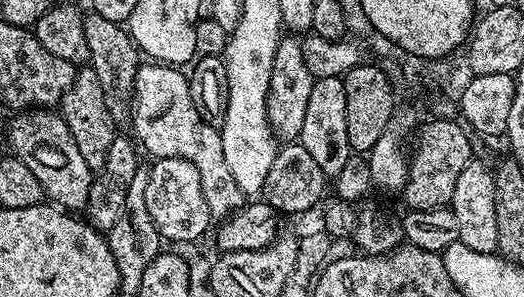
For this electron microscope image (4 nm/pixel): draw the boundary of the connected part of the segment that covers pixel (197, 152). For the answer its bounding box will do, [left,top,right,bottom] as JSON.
[129,63,245,219]

